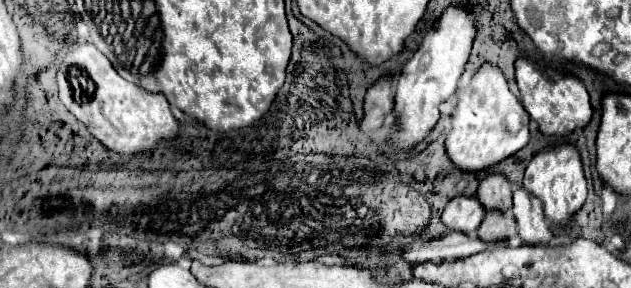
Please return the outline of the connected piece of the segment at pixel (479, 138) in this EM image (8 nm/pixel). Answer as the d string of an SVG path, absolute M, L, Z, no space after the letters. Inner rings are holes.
M485 64L469 82L469 86L465 90L459 92L459 102L457 102L457 110L453 114L453 126L451 132L445 140L445 150L447 156L451 160L451 164L461 170L461 172L483 172L495 164L499 164L501 160L513 156L515 152L519 152L521 148L525 148L529 144L529 114L523 110L523 106L517 102L515 94L509 88L509 82L505 80L503 72L497 66L489 66Z

